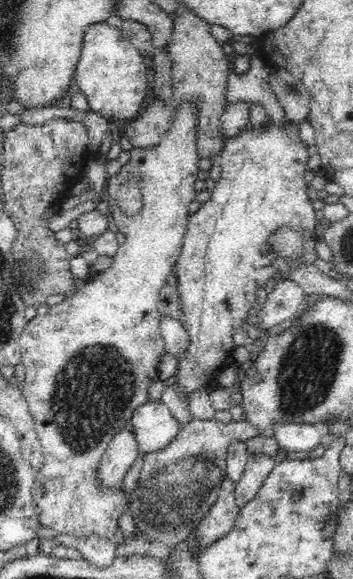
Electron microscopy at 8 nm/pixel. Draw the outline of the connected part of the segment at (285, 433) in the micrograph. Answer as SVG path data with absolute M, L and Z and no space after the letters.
M277 423L275 435L278 445L287 452L311 451L321 443L321 435L327 432L325 425L306 423Z

